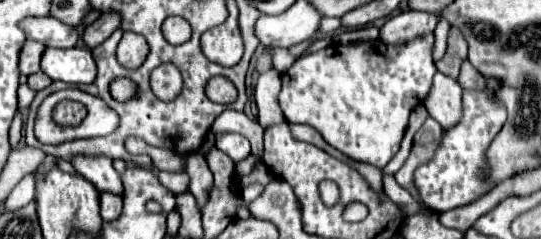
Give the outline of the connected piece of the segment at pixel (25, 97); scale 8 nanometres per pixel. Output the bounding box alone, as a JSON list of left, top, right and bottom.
[17,84,35,110]

